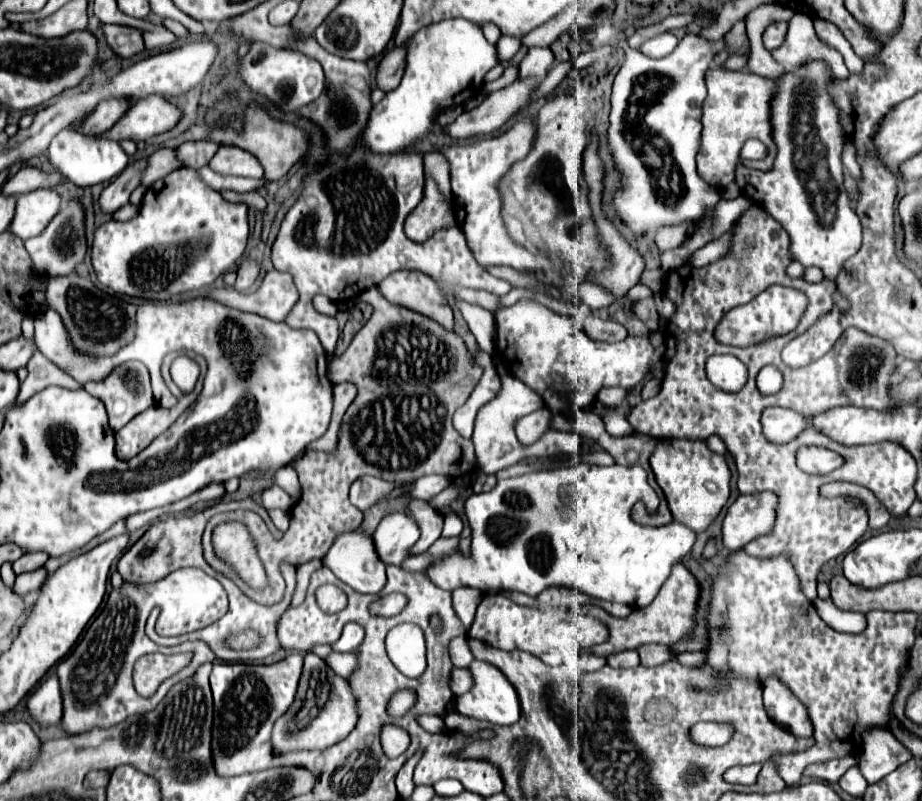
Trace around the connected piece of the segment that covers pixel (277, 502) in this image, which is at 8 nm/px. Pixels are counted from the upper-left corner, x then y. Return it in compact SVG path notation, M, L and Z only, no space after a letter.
M275 485L265 489L261 497L263 507L267 510L276 508L288 510L291 507L291 497Z

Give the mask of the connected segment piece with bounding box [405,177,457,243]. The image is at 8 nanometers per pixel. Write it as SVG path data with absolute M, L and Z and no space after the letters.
M427 177L423 199L405 221L407 237L417 243L423 243L425 239L431 239L437 231L455 225L457 221L453 219L451 199L443 191L439 191L433 177Z

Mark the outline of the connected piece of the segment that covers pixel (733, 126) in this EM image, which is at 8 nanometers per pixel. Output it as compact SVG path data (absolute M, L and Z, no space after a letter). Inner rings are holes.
M709 69L705 79L709 93L703 103L703 133L701 133L701 149L697 153L697 173L711 186L725 188L735 181L735 169L739 163L751 169L771 171L773 159L777 155L777 145L773 143L773 125L771 125L771 101L775 97L775 81L755 73L727 71L727 69ZM751 137L767 145L769 149L767 159L761 161L739 159L743 143Z

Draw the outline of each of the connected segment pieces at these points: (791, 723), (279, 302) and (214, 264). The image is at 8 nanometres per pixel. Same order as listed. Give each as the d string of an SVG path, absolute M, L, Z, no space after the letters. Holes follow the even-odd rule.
M769 675L763 681L763 703L775 723L795 735L813 737L813 723L809 723L805 705L793 693L789 693L785 683L781 683L777 675Z
M271 269L267 271L261 287L251 295L241 295L231 287L227 287L227 289L213 289L209 297L223 305L257 313L271 321L283 321L291 311L291 307L297 303L299 293L289 273Z
M181 167L169 177L155 181L153 187L147 189L139 215L135 215L131 221L123 223L111 219L95 231L95 239L91 245L91 265L99 283L115 293L139 297L145 301L169 303L183 293L199 291L213 285L217 277L221 277L221 273L227 273L237 263L237 259L241 259L249 241L247 211L249 207L245 203L229 203L221 197L221 193L213 191L201 179L197 169ZM167 181L169 193L161 193L167 187Z

